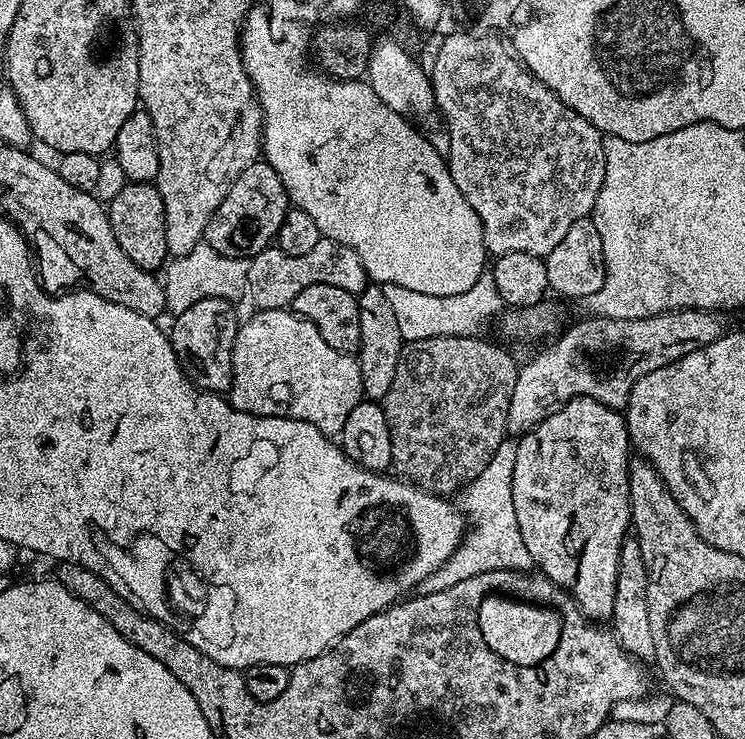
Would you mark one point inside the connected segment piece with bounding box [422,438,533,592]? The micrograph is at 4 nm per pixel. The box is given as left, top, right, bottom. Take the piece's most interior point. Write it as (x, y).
(493, 542)

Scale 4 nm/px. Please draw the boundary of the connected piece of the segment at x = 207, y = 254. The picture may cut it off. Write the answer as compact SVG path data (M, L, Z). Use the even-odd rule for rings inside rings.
M202 242L198 246L194 246L194 250L190 250L190 254L175 257L163 269L162 283L164 285L164 303L167 311L172 314L190 310L190 306L194 306L194 302L202 302L204 298L222 298L236 302L239 301L239 296L243 297L248 291L248 260L243 256L218 254L218 250L214 250L214 246Z

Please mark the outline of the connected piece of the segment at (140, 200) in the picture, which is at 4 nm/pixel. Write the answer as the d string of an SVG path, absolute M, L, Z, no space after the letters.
M129 182L118 193L118 198L107 201L106 207L114 238L118 246L126 250L126 258L130 258L130 262L142 266L142 270L147 272L163 269L169 259L166 246L166 214L155 183Z

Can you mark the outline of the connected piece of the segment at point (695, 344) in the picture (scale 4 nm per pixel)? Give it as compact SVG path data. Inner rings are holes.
M682 308L679 312L663 312L641 320L615 320L598 316L580 320L573 328L565 327L551 343L544 346L549 348L542 349L528 365L520 368L518 382L514 382L514 398L510 398L508 432L529 432L538 426L538 422L579 396L594 398L602 402L602 406L627 409L630 390L634 390L634 382L638 382L638 378L650 374L650 370L662 370L662 366L670 366L670 362L678 362L678 358L686 358L686 354L694 354L694 350L702 350L702 346L710 346L710 342L722 338L726 331L724 316L725 313L720 310Z

